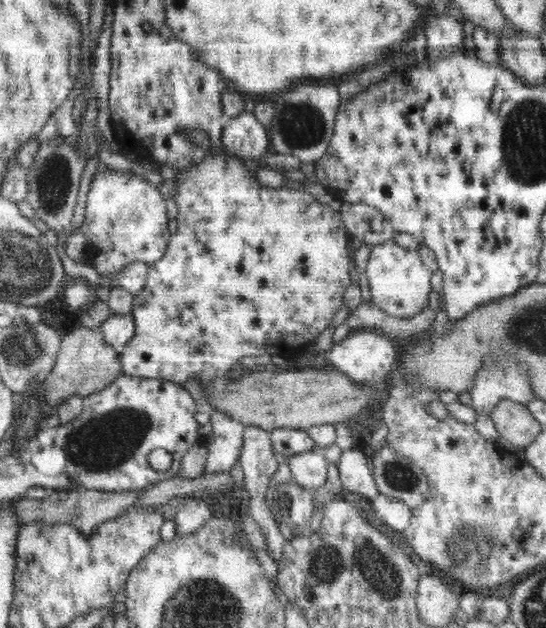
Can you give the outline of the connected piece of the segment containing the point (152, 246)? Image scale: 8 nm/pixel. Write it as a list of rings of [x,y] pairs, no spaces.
[[[95,162],[93,166],[97,169],[97,173],[88,191],[85,205],[82,228],[85,232],[86,253],[83,258],[86,259],[87,265],[91,265],[99,275],[105,276],[105,279],[110,281],[108,283],[110,287],[115,287],[118,286],[114,285],[118,273],[129,262],[145,262],[152,267],[158,259],[161,259],[172,233],[169,232],[167,225],[169,217],[160,189],[135,174],[110,171],[104,163]]]

